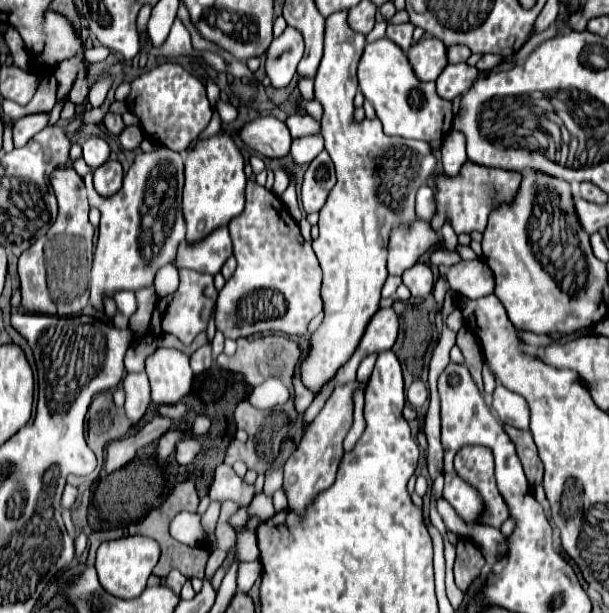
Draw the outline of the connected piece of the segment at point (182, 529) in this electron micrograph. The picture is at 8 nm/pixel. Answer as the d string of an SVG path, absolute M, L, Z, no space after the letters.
M186 511L178 513L170 523L170 535L188 547L198 547L204 535L200 527L200 515L186 513Z

